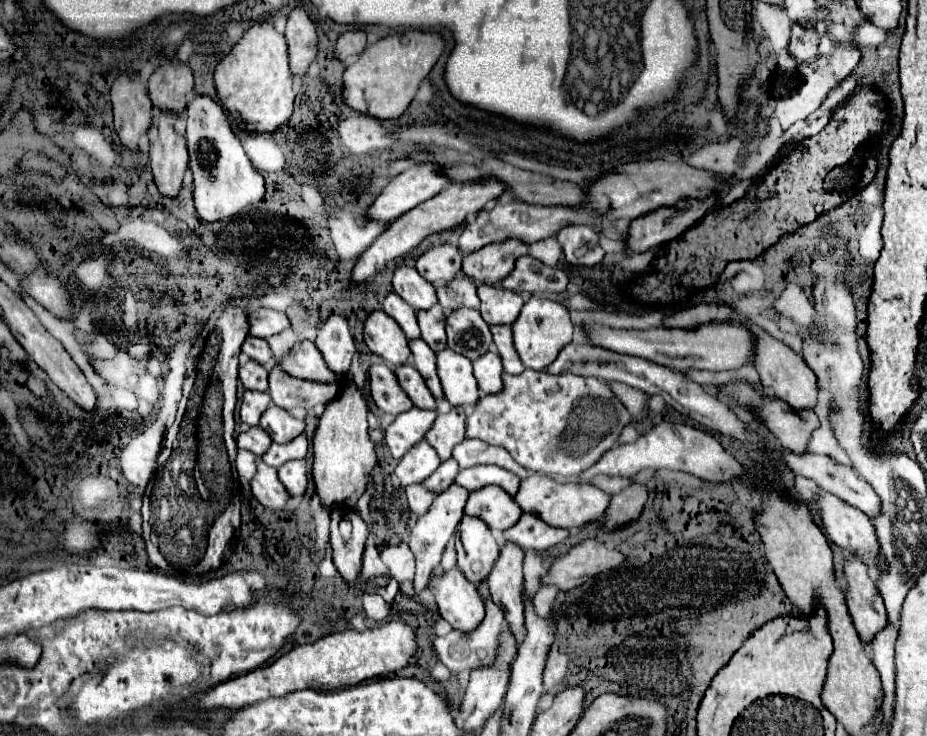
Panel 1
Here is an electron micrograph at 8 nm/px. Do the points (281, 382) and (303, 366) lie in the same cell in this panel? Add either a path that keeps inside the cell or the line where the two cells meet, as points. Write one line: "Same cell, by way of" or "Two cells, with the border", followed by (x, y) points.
Two cells, with the border (277, 364), (281, 369), (283, 369), (283, 371), (286, 371), (289, 375), (298, 377), (299, 379), (315, 380), (321, 383), (341, 383)

